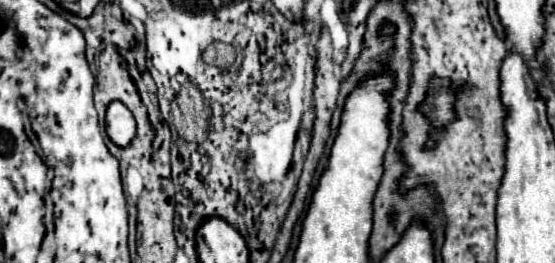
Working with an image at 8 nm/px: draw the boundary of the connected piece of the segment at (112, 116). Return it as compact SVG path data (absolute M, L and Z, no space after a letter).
M120 101L110 103L108 113L106 113L106 131L108 131L108 137L118 147L128 147L130 141L134 139L136 121L124 103L120 103Z

